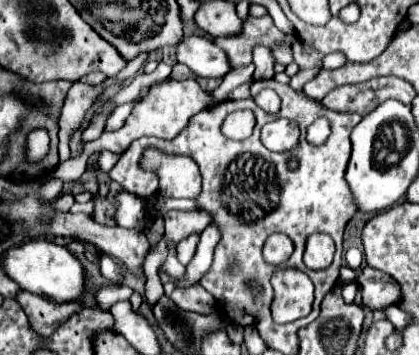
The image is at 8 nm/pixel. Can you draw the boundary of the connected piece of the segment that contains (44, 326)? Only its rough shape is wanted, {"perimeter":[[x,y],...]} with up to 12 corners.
{"perimeter":[[18,290],[16,300],[34,330],[48,336],[68,316],[78,302],[58,304]]}

